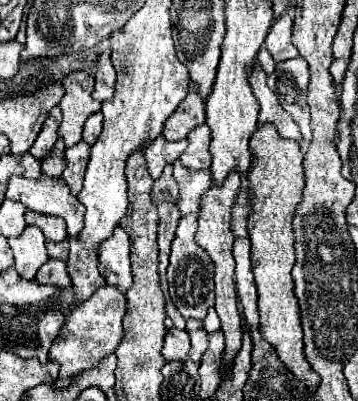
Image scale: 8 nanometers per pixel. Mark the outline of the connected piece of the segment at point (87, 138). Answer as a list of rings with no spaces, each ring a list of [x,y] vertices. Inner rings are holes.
[[[96,112],[84,124],[84,142],[92,146],[98,140],[100,132],[102,132],[102,112]]]

